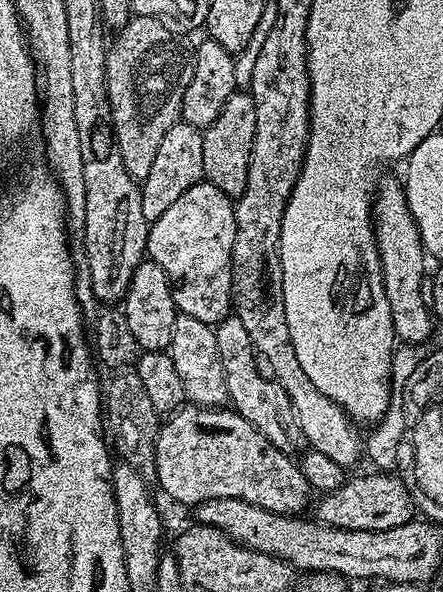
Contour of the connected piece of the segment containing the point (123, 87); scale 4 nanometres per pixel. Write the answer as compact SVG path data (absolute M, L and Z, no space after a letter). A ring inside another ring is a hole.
M131 17L117 31L118 39L112 42L106 55L106 99L110 105L110 122L114 126L114 142L125 170L135 180L146 178L160 140L164 140L168 128L172 128L172 124L181 119L184 92L192 80L194 64L191 51L182 47L181 40L173 32L175 33L161 18Z

